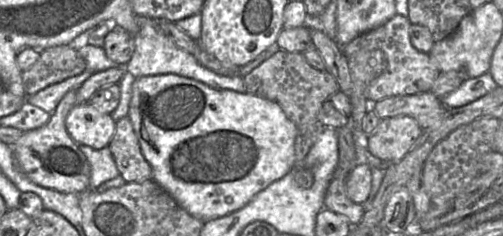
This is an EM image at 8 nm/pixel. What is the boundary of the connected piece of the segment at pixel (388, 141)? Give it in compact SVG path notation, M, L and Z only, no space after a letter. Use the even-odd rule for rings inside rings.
M410 116L384 118L367 137L367 148L383 161L398 162L415 146L423 132Z

